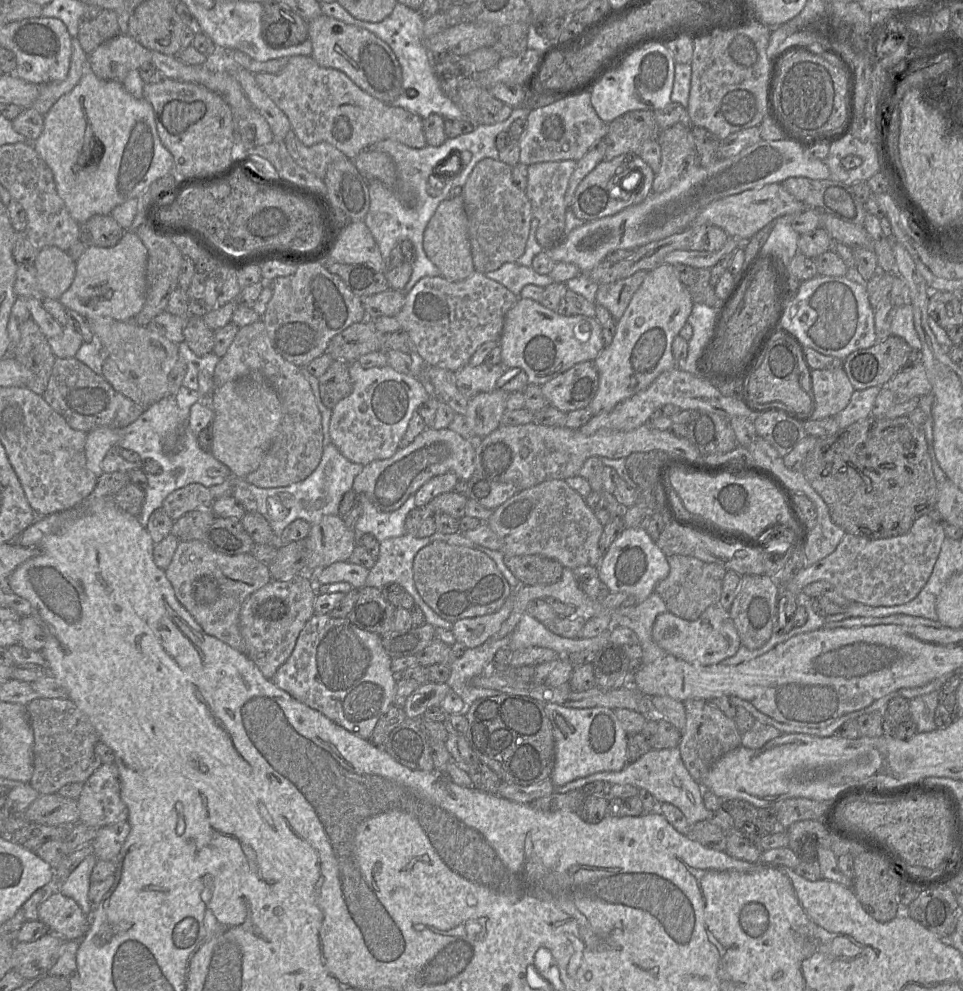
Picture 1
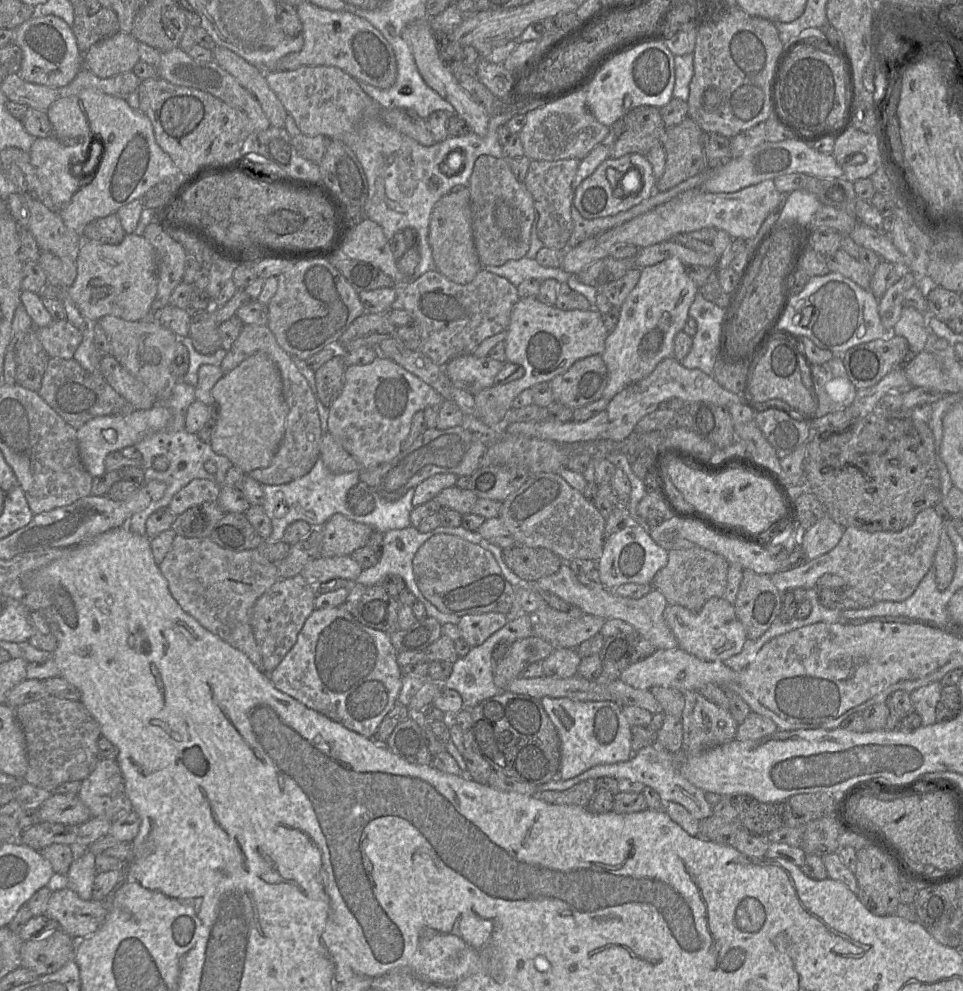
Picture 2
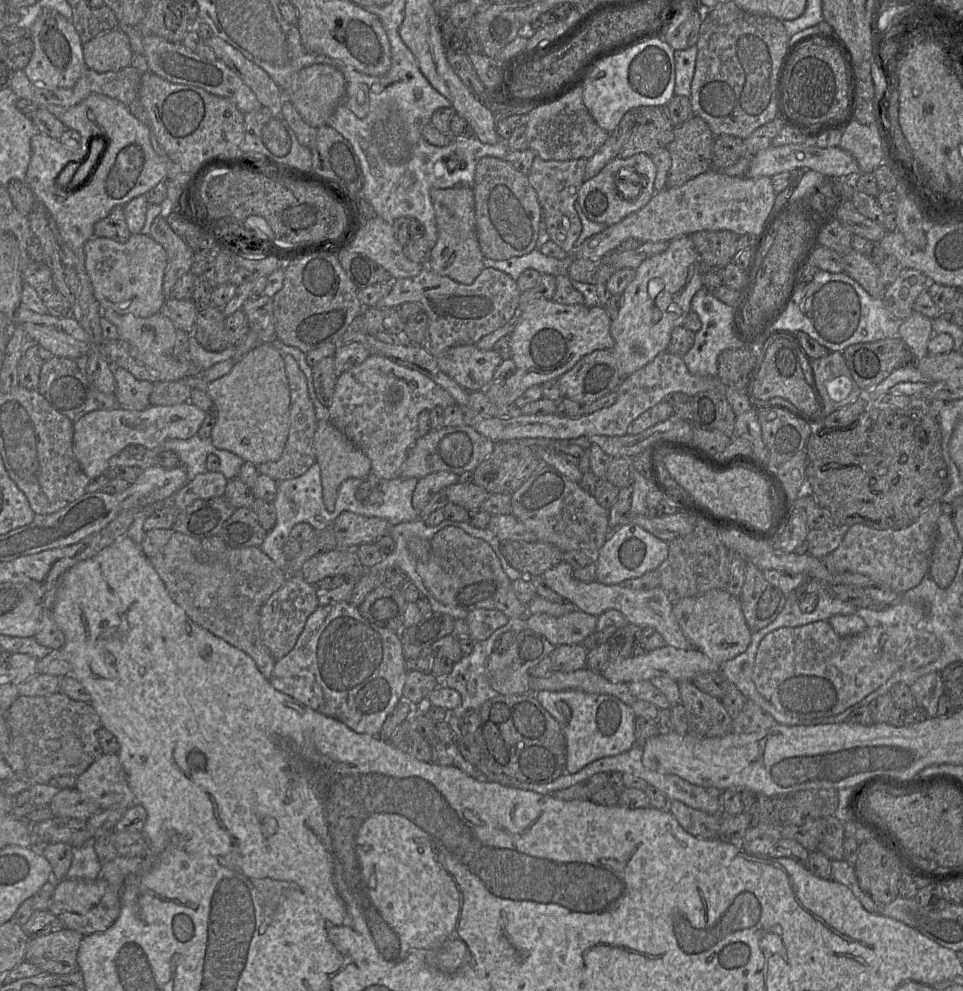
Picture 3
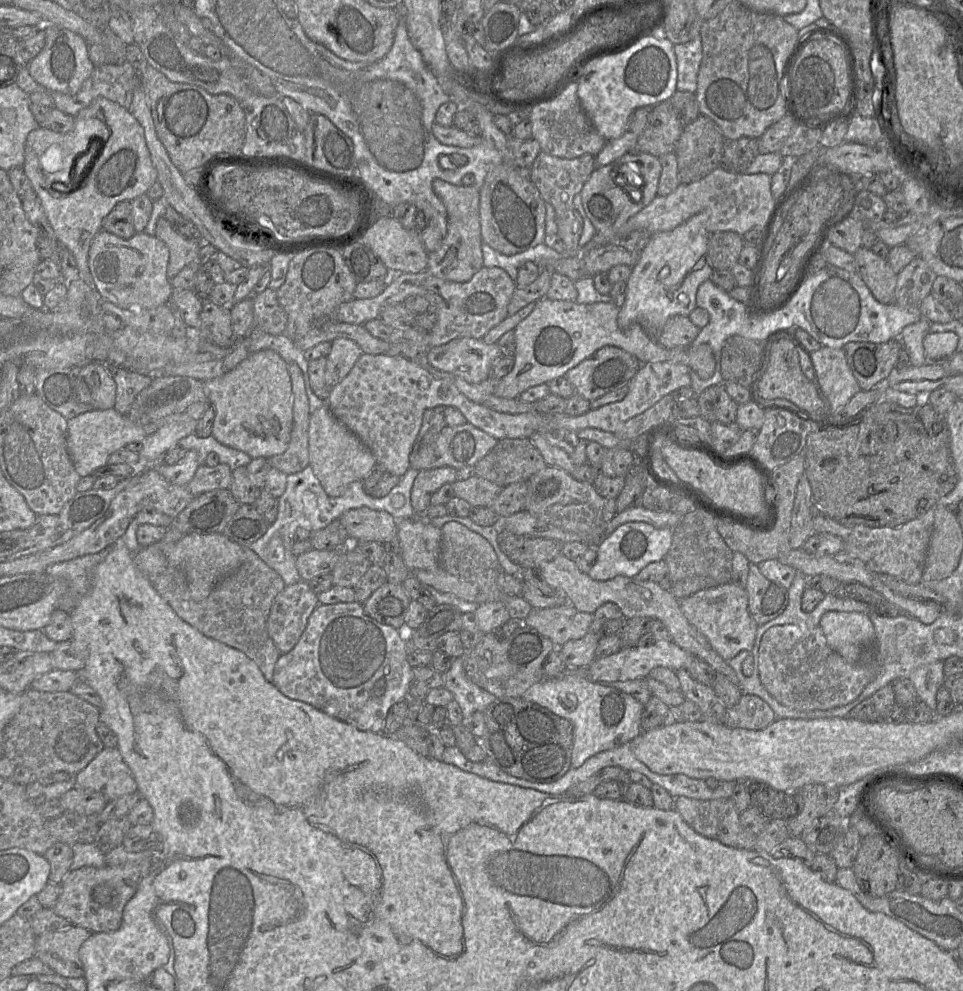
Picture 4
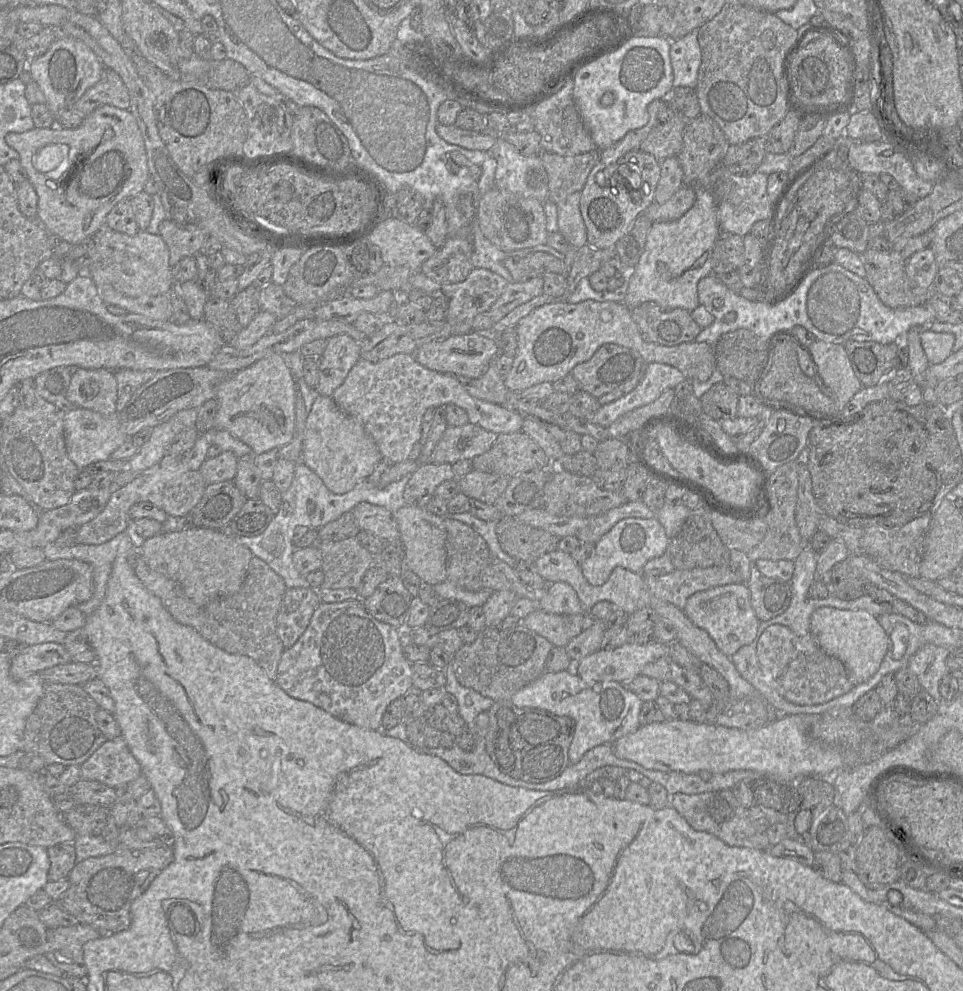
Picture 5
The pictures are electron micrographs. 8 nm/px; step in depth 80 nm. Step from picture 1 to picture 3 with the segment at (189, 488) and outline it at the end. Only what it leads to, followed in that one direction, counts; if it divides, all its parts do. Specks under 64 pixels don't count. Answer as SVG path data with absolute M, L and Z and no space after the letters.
M219 471L198 474L173 495L173 506L181 511L195 500L223 496L227 482Z

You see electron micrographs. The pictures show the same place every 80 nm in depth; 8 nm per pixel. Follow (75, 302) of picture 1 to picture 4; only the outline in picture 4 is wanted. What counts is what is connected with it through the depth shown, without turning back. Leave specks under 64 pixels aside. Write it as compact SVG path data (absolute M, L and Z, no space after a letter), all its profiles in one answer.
M101 230L93 238L88 252L88 267L95 289L100 297L121 308L156 308L169 302L173 292L171 280L167 276L169 249L167 245L155 235L136 232L129 239L122 239L110 232Z

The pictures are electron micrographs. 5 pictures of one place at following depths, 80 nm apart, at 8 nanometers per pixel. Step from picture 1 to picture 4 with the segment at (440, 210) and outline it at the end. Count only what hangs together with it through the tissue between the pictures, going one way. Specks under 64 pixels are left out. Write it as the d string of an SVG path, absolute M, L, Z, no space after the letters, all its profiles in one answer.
M435 179L434 193L443 202L448 216L447 232L440 247L428 254L427 268L434 276L452 282L468 282L483 266L479 217L479 191L471 186L456 186Z

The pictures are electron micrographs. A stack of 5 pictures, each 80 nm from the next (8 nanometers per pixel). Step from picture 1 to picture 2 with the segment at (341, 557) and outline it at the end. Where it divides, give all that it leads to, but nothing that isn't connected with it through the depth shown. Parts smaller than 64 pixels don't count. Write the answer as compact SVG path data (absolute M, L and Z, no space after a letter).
M342 514L333 515L322 527L321 557L350 556L366 546L373 528L350 520Z

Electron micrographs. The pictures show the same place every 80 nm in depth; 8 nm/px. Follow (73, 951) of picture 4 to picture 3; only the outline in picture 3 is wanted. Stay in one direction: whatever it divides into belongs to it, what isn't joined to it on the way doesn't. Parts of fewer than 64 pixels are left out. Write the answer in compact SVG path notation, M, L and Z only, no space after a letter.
M62 928L46 935L31 938L25 960L38 967L43 974L67 975L78 970L77 954L83 935L75 930Z

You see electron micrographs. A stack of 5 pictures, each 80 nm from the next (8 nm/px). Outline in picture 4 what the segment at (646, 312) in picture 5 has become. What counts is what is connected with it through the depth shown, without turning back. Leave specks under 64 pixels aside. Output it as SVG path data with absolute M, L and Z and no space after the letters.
M674 315L665 323L657 343L665 348L685 348L696 338L700 331L688 316Z

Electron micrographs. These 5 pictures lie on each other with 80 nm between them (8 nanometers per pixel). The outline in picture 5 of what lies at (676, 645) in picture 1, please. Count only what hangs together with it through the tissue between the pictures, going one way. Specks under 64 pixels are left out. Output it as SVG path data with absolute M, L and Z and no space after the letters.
M744 583L696 592L688 598L683 611L696 626L710 635L718 649L728 657L755 640L760 624L751 605L750 590Z

